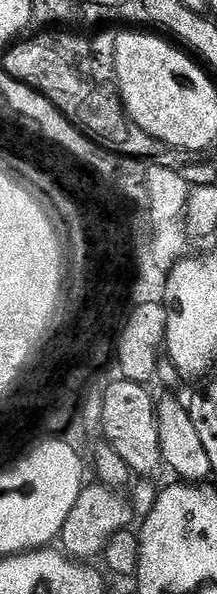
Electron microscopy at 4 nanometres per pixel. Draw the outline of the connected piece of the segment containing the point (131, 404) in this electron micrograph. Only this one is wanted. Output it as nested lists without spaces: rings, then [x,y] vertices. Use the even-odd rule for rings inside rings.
[[[127,380],[119,381],[113,381],[104,394],[102,434],[122,456],[133,475],[148,476],[153,473],[151,470],[156,465],[159,467],[162,462],[158,453],[154,398],[148,395],[147,385]]]

